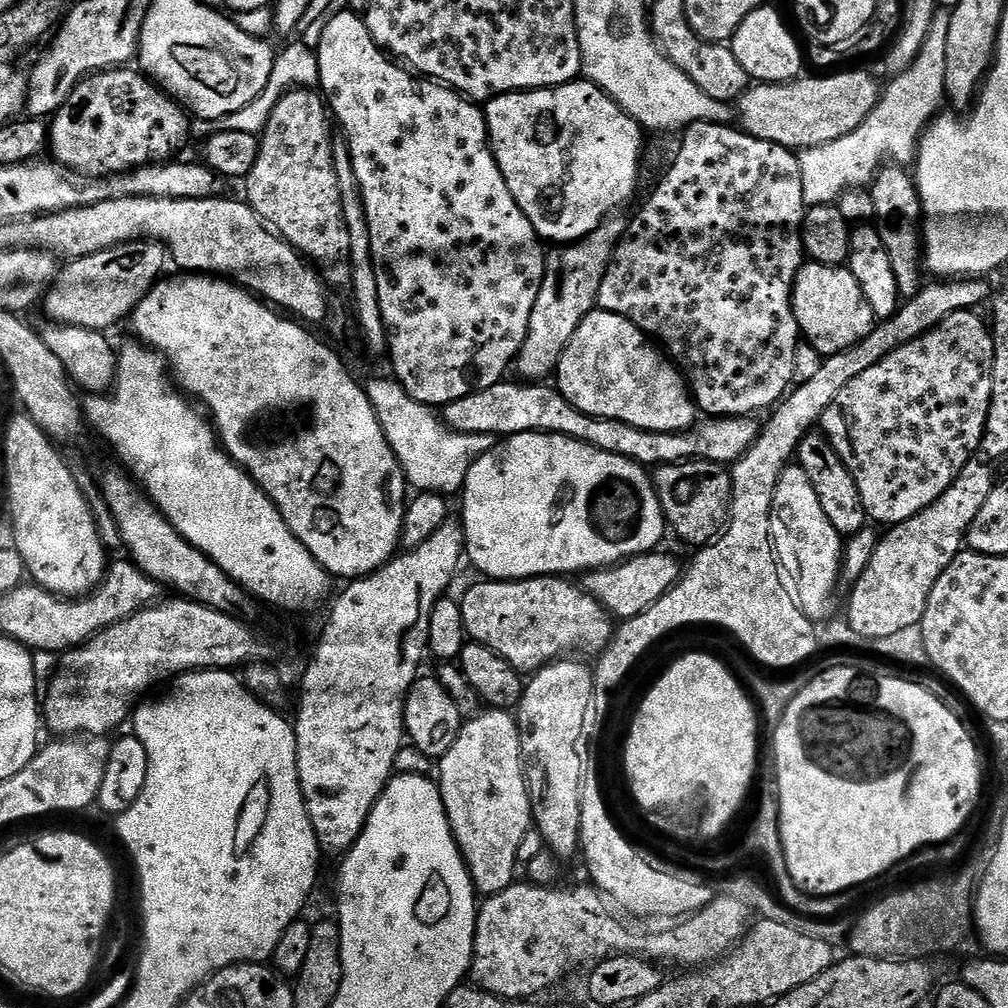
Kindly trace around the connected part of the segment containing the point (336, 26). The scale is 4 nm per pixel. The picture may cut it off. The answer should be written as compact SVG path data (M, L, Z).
M351 10L343 11L334 13L325 22L324 29L320 32L320 44L315 45L320 71L318 88L338 128L340 123L340 128L344 131L342 140L348 145L354 174L358 178L360 197L364 199L374 274L378 278L378 306L382 306L382 318L388 331L387 355L392 356L392 368L396 371L395 379L417 402L429 406L443 406L501 383L505 379L504 371L507 368L509 371L513 367L528 333L534 302L538 302L538 290L544 277L546 248L537 236L530 218L526 218L518 202L514 202L514 194L510 194L506 178L502 178L496 155L492 153L492 145L488 139L488 120L484 116L484 108L454 88L428 78L417 78L407 67L390 58L383 48L379 48L372 41L363 15Z

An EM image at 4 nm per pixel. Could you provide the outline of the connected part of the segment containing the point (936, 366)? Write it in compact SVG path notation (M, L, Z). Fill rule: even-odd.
M975 311L950 314L950 318L946 318L938 326L934 326L934 330L914 338L914 342L906 342L906 346L894 350L894 354L886 354L886 358L882 358L882 362L878 362L878 366L870 366L870 370L858 374L858 378L854 378L854 382L849 382L842 389L842 394L838 394L838 398L834 398L834 402L830 402L830 406L826 410L822 421L823 435L827 436L828 441L834 446L838 458L842 458L846 470L850 470L850 474L858 486L858 494L862 498L864 515L873 525L901 524L922 514L922 510L926 510L926 506L938 502L938 498L942 498L942 494L946 494L946 490L950 490L954 478L958 478L958 474L962 474L962 466L966 466L966 462L970 462L970 458L976 453L982 442L982 434L986 430L986 414L990 410L990 378L994 370L994 342L985 317L983 320L982 317L976 315L980 314Z

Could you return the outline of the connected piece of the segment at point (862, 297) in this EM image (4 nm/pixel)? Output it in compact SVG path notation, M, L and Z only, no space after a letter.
M804 262L793 282L792 310L800 327L800 335L820 356L833 356L842 350L850 350L870 334L877 323L876 315L870 310L870 302L866 302L866 294L862 294L862 286L858 286L858 278L854 278L851 268L826 266Z

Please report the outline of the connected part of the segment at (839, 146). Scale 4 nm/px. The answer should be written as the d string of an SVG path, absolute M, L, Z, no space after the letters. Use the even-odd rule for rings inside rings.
M937 11L934 22L930 22L930 34L926 34L926 42L922 42L922 50L918 50L918 58L904 72L891 77L892 84L883 89L880 101L874 110L850 134L838 138L834 142L826 142L822 146L803 149L799 153L802 174L802 190L805 205L835 204L840 195L848 188L862 188L871 185L881 167L889 162L893 164L911 165L916 159L916 150L920 146L920 138L924 129L936 119L941 111L940 103L945 103L944 79L946 78L946 41L950 30L950 11Z

